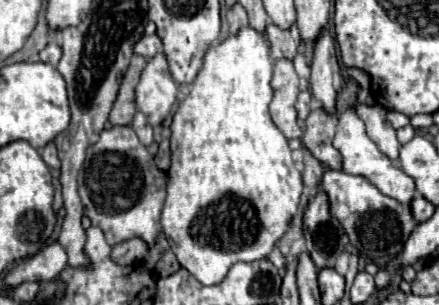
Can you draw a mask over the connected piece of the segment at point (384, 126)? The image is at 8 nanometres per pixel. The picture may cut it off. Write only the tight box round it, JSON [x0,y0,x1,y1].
[354,102,400,160]

